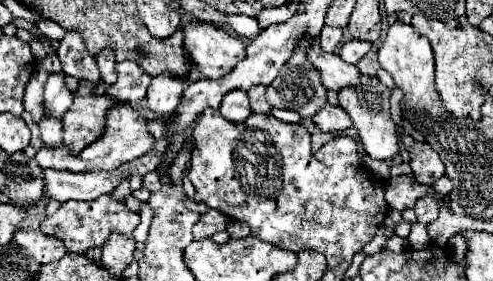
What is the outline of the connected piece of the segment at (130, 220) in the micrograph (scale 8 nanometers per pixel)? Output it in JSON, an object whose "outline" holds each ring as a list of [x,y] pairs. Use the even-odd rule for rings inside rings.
{"outline":[[[106,194],[106,196],[100,196],[92,202],[76,202],[76,200],[64,202],[58,212],[54,212],[52,216],[48,216],[42,222],[40,228],[44,234],[56,234],[66,244],[68,252],[86,254],[86,250],[102,246],[112,232],[118,232],[118,234],[132,238],[132,232],[138,226],[138,222],[140,222],[138,214],[130,212],[124,206],[124,202],[116,202],[110,194]]]}

